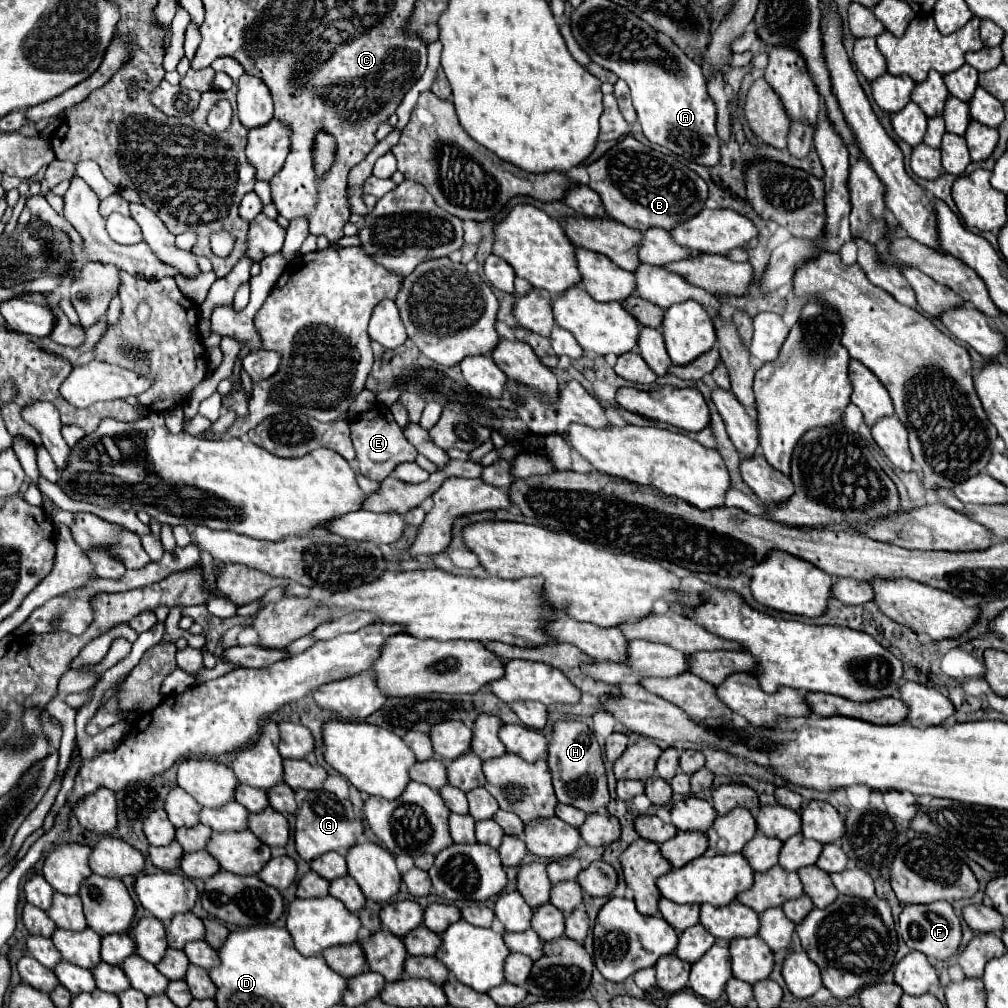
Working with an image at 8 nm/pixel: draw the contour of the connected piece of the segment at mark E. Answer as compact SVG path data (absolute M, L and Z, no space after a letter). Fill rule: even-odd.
M375 403L369 411L361 413L351 423L351 439L353 439L355 453L357 453L357 469L373 481L383 481L385 477L391 475L395 465L403 463L403 461L415 461L415 457L417 457L415 447L405 439L403 431L395 423L389 407L385 407L381 403Z

